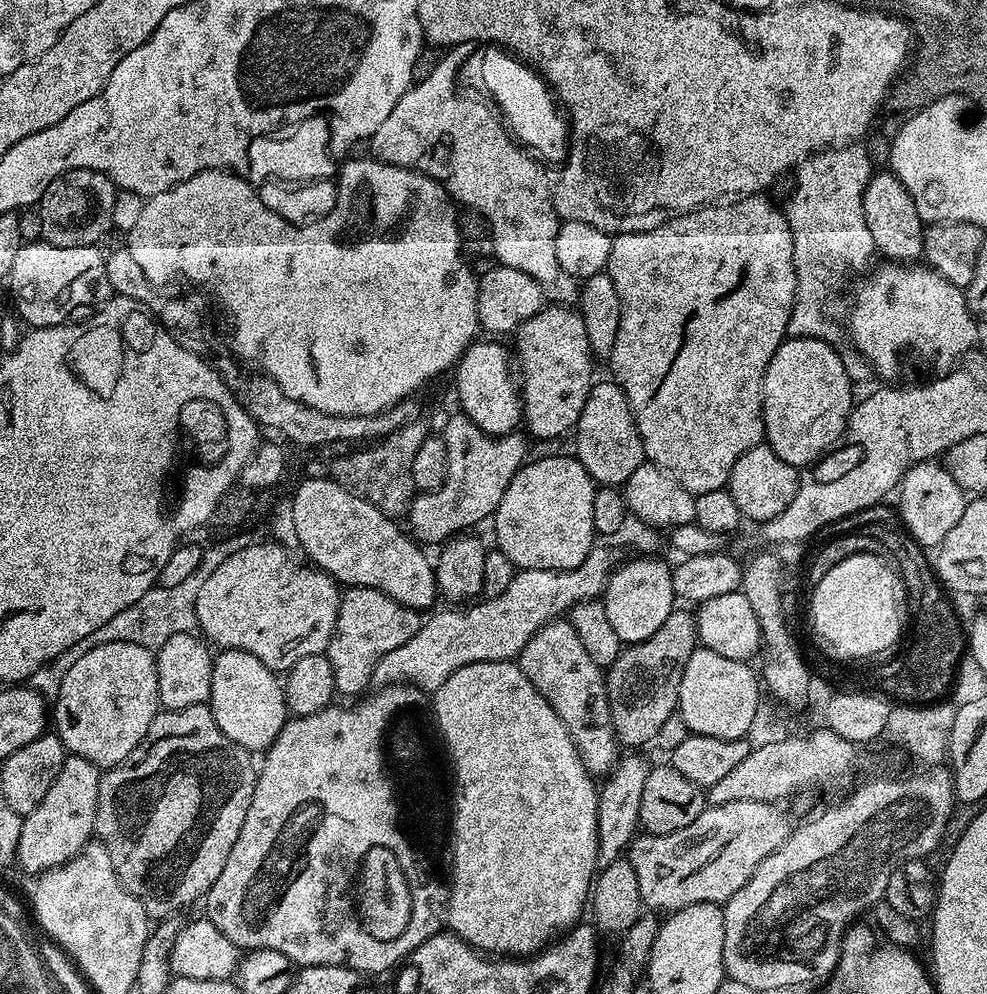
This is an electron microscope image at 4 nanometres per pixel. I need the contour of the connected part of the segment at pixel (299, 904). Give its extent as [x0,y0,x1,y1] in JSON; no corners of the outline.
[202,684,454,974]

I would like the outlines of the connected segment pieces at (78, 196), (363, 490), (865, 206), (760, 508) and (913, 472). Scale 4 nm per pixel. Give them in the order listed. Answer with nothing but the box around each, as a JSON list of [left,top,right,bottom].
[[38,168,118,246],[331,418,430,518],[862,170,925,262],[726,443,800,522],[898,462,966,550]]

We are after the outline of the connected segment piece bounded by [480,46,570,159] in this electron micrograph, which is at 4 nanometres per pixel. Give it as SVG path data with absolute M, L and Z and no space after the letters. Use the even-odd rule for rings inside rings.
M488 46L483 50L480 78L502 108L503 117L506 120L508 118L511 133L539 156L547 159L561 159L568 156L570 128L561 111L559 114L559 107L544 78L525 61L499 46Z

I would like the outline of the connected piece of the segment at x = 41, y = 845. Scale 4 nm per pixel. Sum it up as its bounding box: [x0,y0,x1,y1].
[15,755,102,874]

